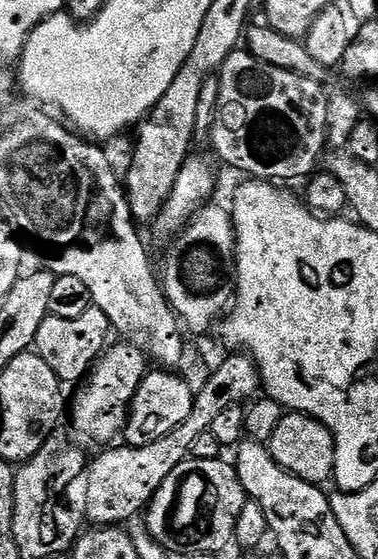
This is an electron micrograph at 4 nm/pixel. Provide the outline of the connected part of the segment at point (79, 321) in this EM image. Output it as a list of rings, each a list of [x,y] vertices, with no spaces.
[[[92,305],[79,317],[64,318],[47,314],[45,321],[41,321],[41,329],[37,329],[34,352],[53,369],[60,384],[78,384],[86,380],[90,370],[95,366],[100,355],[108,346],[107,334],[112,334],[113,328],[109,317],[101,313],[101,309]]]

